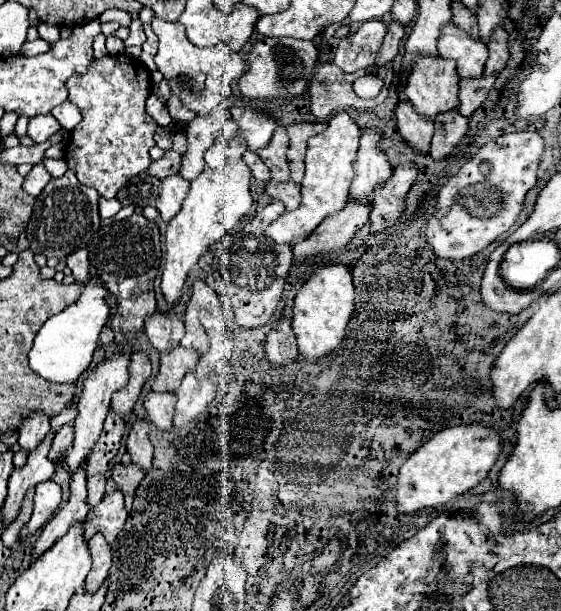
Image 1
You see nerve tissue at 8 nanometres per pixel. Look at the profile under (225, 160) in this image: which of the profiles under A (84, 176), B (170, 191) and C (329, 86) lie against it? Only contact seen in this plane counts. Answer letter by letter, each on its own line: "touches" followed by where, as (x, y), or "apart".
A: apart
B: touches (181, 204)
C: apart

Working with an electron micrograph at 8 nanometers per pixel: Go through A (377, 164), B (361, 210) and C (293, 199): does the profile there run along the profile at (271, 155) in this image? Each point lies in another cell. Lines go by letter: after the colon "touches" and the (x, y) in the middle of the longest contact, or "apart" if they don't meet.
A: apart
B: apart
C: touches (279, 181)

